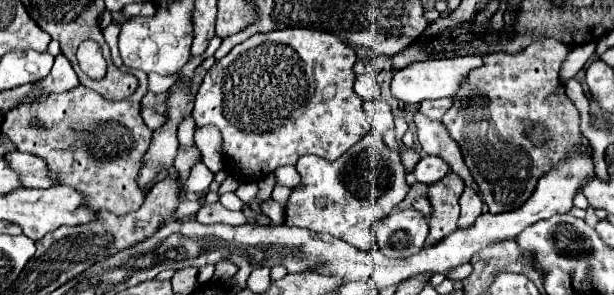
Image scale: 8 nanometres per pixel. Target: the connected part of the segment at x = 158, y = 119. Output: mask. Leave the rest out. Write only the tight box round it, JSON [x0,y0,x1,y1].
[142,108,164,130]

